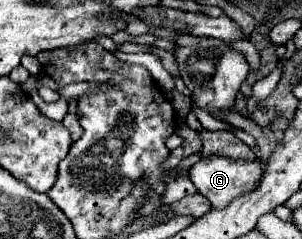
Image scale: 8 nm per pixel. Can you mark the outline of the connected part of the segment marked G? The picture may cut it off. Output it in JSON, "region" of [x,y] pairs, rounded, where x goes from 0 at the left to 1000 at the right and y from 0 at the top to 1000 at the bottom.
{"region":[[[695,657],[629,699],[629,757],[715,866],[748,874],[762,841],[841,799],[861,774],[868,699],[854,674],[762,674]]]}

